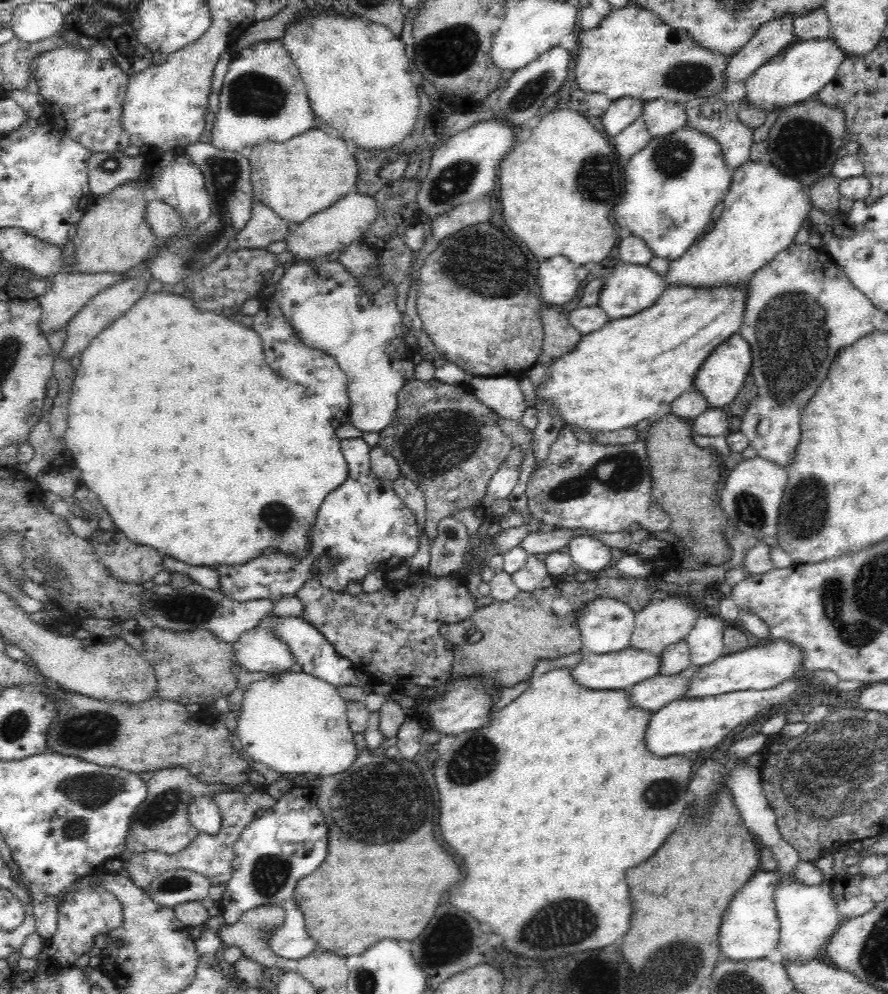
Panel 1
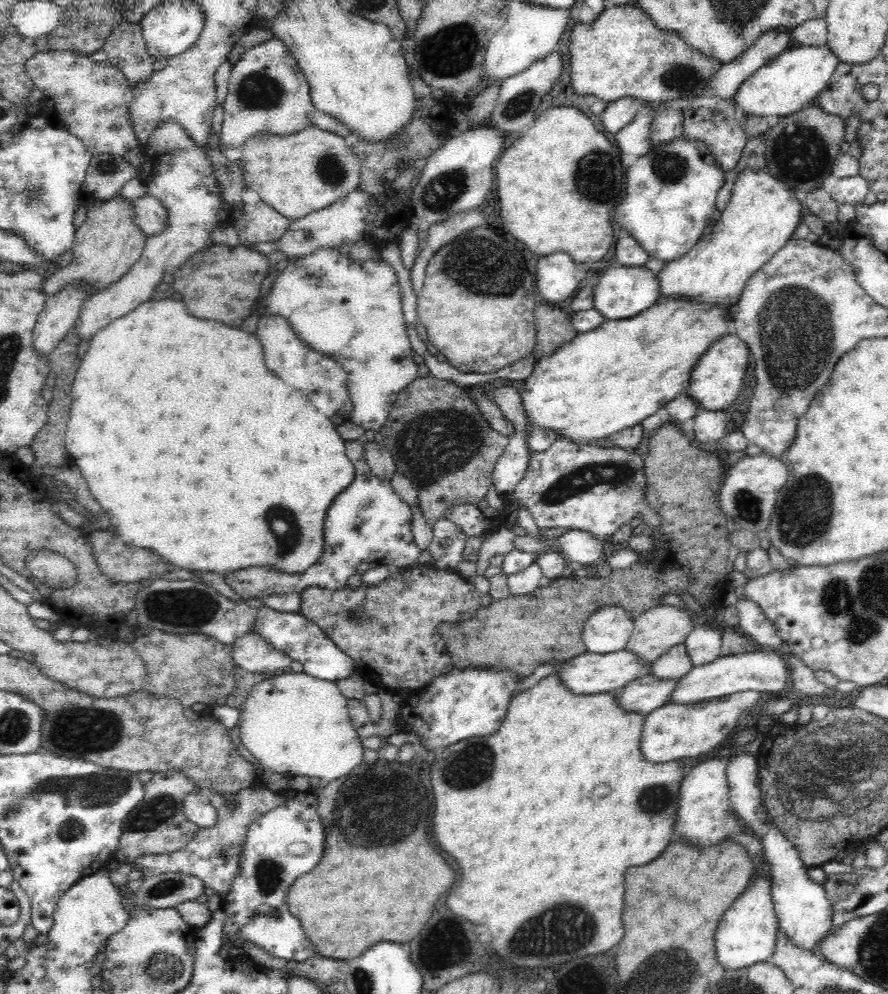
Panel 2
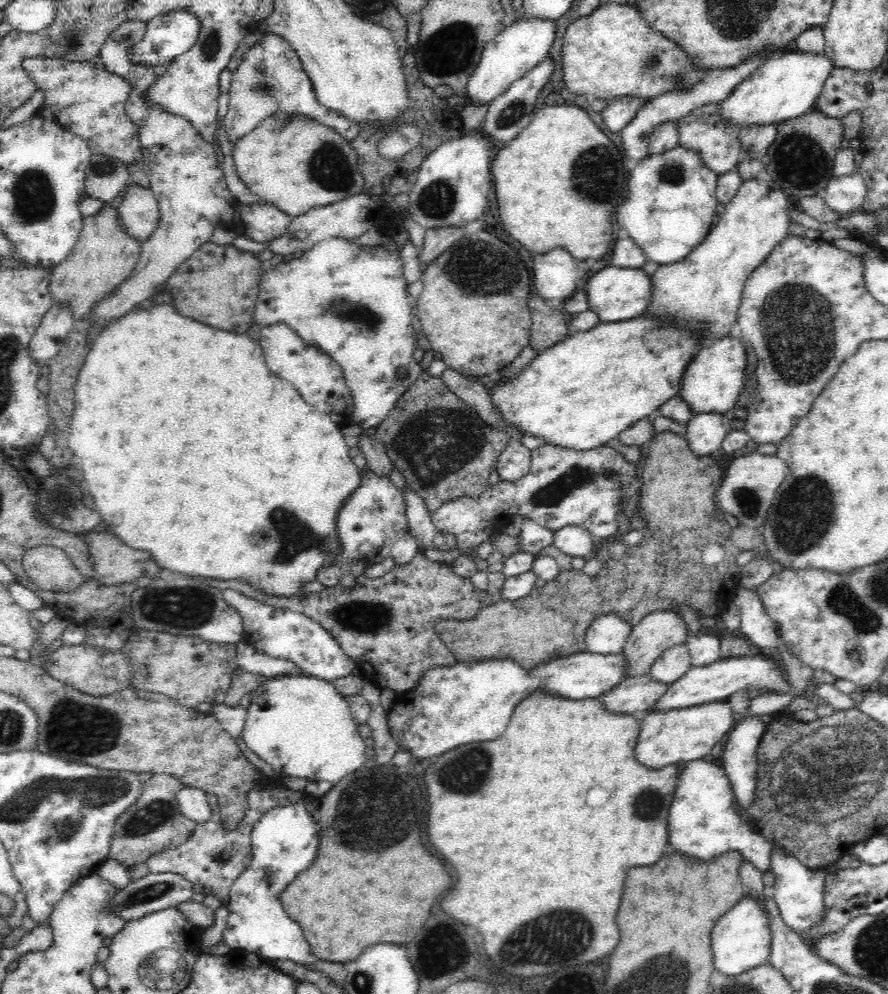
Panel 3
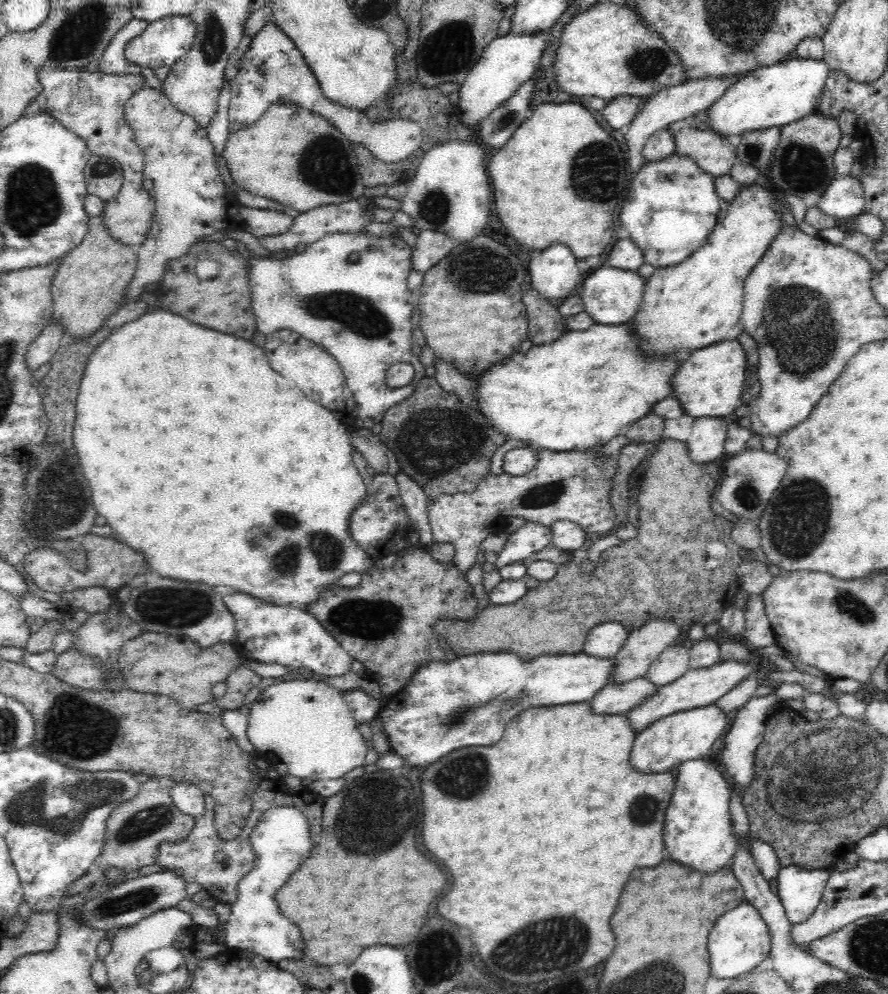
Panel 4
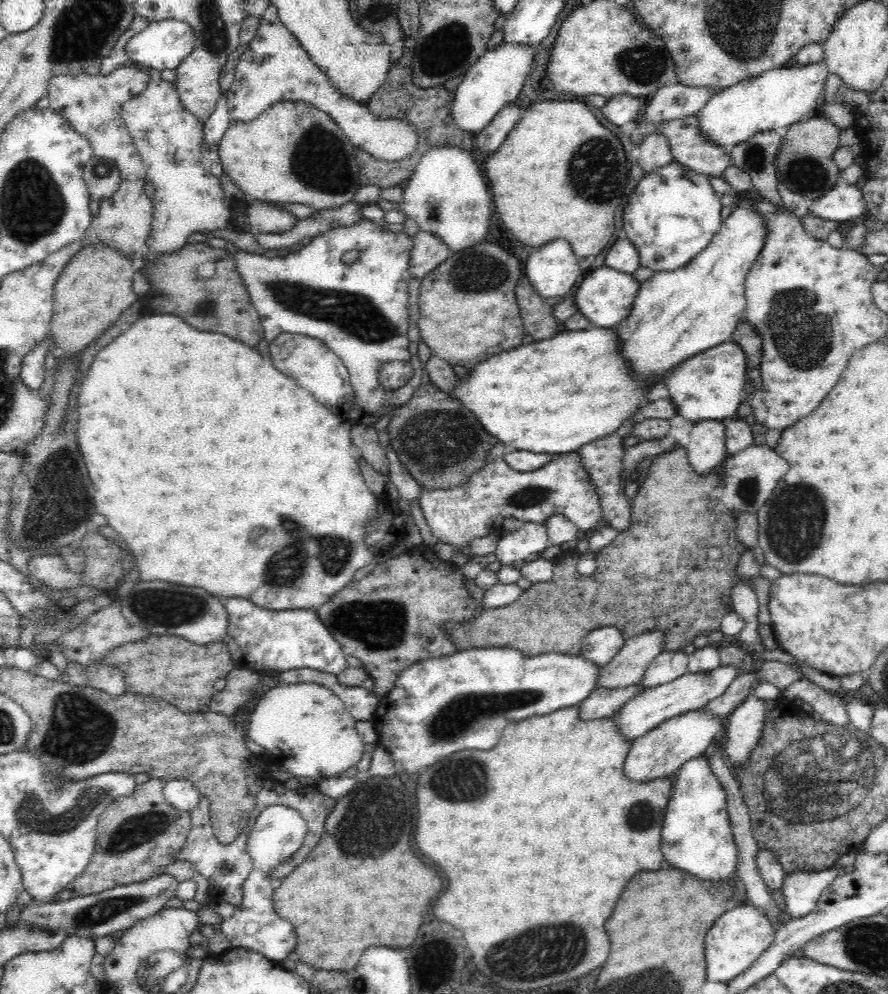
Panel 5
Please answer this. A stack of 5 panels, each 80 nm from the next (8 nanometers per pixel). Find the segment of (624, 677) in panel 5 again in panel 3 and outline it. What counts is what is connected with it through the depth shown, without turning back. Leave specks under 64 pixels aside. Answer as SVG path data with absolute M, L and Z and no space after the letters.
M658 610L644 616L636 626L632 627L629 639L623 648L623 656L627 660L627 676L634 677L646 673L654 661L671 646L684 643L689 635L682 616L673 610Z

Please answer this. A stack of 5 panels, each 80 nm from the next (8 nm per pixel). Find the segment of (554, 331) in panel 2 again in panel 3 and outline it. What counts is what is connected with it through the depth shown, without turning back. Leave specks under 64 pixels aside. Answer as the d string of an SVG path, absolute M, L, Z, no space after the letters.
M535 292L531 294L528 306L533 322L530 329L530 347L535 352L546 352L546 349L573 334L567 313L548 307L540 295Z

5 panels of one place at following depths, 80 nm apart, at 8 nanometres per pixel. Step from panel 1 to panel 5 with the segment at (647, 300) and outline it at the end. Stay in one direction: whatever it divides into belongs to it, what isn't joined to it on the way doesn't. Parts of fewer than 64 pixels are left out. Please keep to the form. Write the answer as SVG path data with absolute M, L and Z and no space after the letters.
M602 266L596 268L590 276L586 276L580 284L575 294L576 306L593 325L600 328L613 328L629 315L640 286L640 282L632 275Z

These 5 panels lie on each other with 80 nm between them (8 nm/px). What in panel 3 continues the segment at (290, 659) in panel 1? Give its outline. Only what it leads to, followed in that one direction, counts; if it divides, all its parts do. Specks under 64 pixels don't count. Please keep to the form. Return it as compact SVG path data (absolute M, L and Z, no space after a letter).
M245 638L238 640L235 645L234 658L238 668L252 674L266 676L268 679L294 674L296 665L291 660L284 660L280 657L272 658L256 650L255 646L251 642L247 642Z

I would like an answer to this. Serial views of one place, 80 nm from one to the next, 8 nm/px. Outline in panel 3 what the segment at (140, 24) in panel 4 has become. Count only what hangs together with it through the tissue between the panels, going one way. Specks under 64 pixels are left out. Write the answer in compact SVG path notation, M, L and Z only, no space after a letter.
M130 20L114 29L102 45L101 63L108 72L119 74L130 82L125 111L139 133L143 169L150 181L149 189L158 201L160 220L154 234L141 244L141 254L130 277L90 308L88 329L116 321L143 300L156 299L156 287L166 283L178 265L207 244L217 229L228 226L227 216L233 206L232 193L226 186L212 144L206 143L184 117L145 102L145 91L154 83L155 71L129 59L130 48L143 39L145 30L144 21Z

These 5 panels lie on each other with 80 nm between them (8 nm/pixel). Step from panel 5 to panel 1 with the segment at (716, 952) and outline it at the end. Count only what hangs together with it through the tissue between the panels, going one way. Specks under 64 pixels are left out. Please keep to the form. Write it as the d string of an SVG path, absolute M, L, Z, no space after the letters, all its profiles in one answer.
M758 870L742 888L734 894L720 928L720 948L723 958L733 960L756 960L767 958L770 952L777 949L780 923L777 918L777 906L774 900L774 889L783 881L779 870Z

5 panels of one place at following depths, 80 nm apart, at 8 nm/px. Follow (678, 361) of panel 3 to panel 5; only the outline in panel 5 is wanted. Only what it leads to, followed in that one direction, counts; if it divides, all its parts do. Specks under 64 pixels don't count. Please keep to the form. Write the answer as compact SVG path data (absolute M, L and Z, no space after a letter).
M593 325L589 329L564 331L558 333L555 337L543 340L542 342L534 341L532 346L520 346L520 348L514 348L510 352L502 352L498 356L492 356L488 358L486 362L478 364L470 376L466 380L462 380L458 386L454 388L454 396L464 404L466 410L470 410L471 414L475 416L477 420L480 420L480 424L484 426L484 430L488 434L492 434L494 438L498 438L502 444L508 444L508 446L514 446L514 450L530 450L530 453L539 453L545 456L548 455L562 455L570 452L577 452L582 445L606 437L616 432L621 424L630 417L636 416L640 409L643 409L649 402L648 394L652 392L652 388L659 382L651 382L651 380L637 380L634 378L631 368L628 370L622 370L622 364L618 364L618 356L614 356L614 334L613 328L600 328Z

